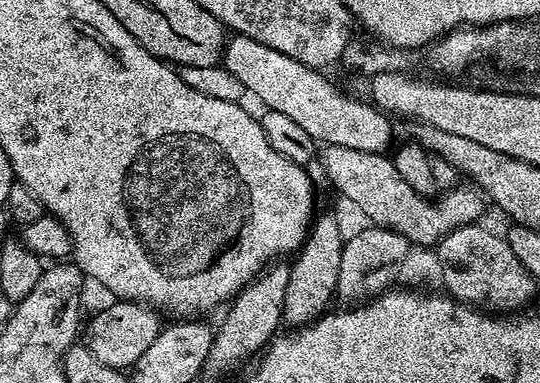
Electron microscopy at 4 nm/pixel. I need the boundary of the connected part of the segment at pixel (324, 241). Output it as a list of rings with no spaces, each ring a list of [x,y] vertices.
[[[318,214],[314,218],[301,250],[296,252],[290,266],[290,280],[283,299],[282,317],[290,328],[300,329],[312,325],[330,310],[339,285],[339,265],[343,261],[346,236],[333,215]]]

